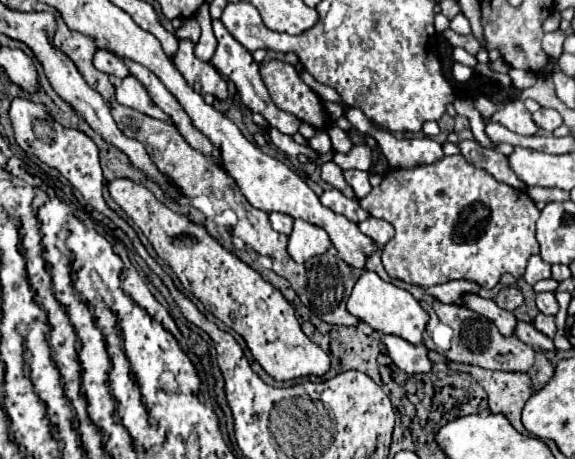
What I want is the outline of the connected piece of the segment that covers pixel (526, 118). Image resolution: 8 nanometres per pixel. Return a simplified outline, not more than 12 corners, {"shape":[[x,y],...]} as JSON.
{"shape":[[519,99],[503,105],[491,117],[519,135],[535,135],[531,113]]}

